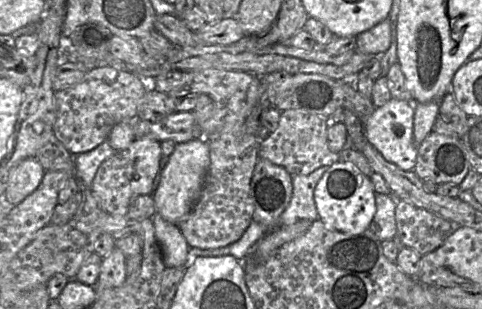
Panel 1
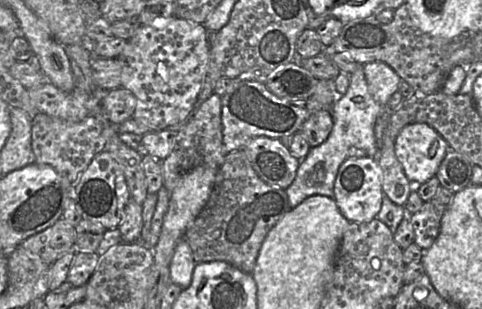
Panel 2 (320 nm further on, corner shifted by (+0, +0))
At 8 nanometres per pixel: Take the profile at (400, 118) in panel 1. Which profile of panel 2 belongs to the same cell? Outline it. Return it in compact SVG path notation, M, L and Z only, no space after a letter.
M426 123L405 126L394 144L396 158L407 179L420 184L436 175L448 150L445 139Z

